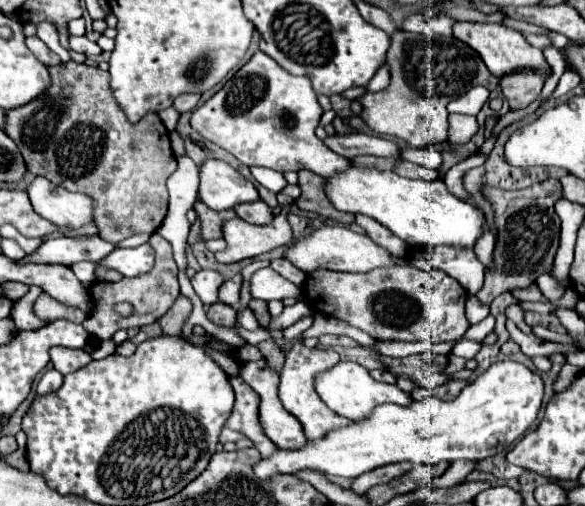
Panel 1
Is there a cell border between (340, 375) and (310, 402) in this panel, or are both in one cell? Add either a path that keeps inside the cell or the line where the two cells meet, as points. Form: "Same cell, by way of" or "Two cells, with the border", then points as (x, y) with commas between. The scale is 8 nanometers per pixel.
Two cells, with the border (341, 360), (337, 365), (334, 365), (334, 368), (319, 372), (315, 376), (314, 389), (316, 389), (318, 397), (334, 413), (351, 421)

